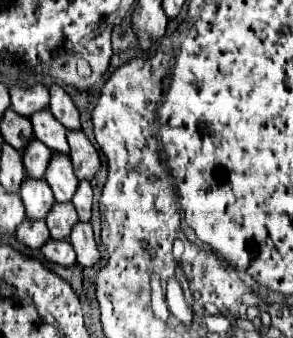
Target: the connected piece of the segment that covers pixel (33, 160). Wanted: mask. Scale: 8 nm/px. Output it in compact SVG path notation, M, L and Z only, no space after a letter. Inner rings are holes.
M32 138L32 142L28 142L28 150L24 150L22 158L24 158L24 168L32 178L44 178L44 172L46 172L48 160L50 160L48 146L44 146L38 138Z

